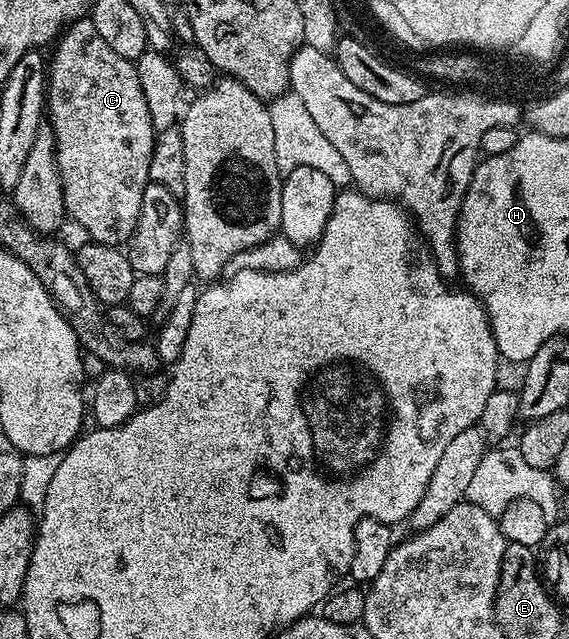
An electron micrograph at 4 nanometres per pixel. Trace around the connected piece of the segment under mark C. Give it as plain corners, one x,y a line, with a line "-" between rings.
90,16
76,18
69,23
63,29
54,48
54,59
49,59
48,62
45,109
48,111
50,127
54,130
54,155
56,156
56,164
58,165
60,180
62,181
64,208
71,223
74,221
76,225
83,226
90,233
88,235
89,241
99,242
105,246
121,247
123,244
129,243
130,239
134,237
134,229
140,216
140,200
144,196
144,188
151,181
150,161
152,160
152,148
154,147
154,136
156,133
152,124
152,116
148,112
148,100
144,100
144,88
140,88
138,67
131,59
120,56
120,52
114,51
106,43
104,36
100,36
100,32
96,32
96,24
93,17

